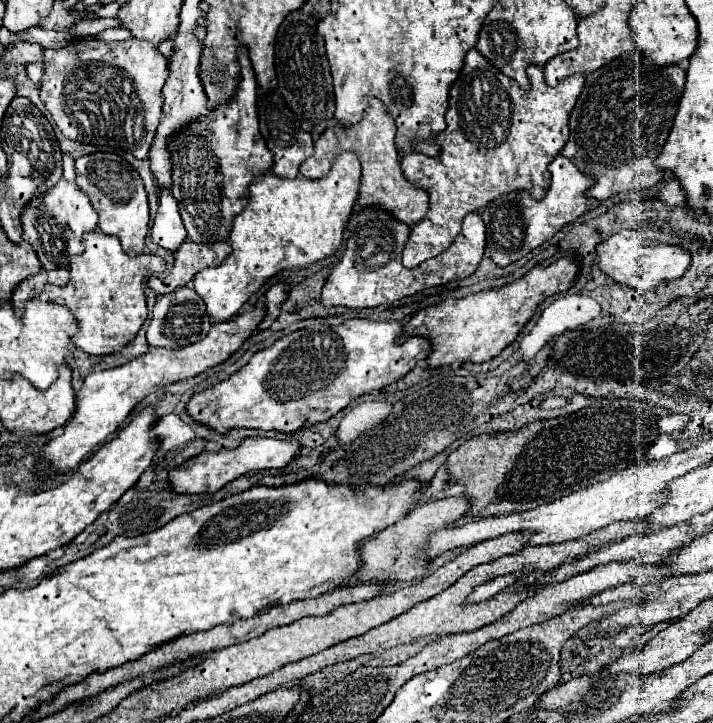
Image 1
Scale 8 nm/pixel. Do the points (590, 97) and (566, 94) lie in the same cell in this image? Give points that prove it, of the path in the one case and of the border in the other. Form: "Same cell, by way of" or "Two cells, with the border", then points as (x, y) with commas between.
Two cells, with the border (561, 153), (565, 144), (569, 141), (570, 130), (568, 121), (577, 103), (577, 98), (583, 91), (584, 75)

